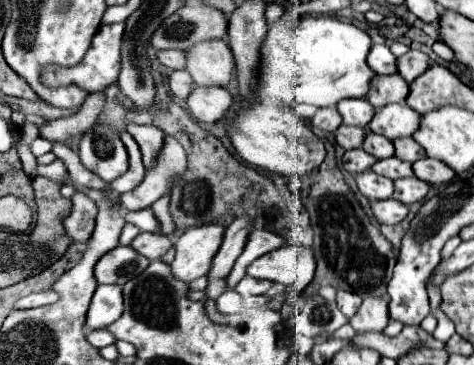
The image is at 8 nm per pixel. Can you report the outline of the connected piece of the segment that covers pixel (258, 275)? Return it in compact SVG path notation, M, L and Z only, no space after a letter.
M284 245L268 255L262 255L248 267L248 275L254 279L268 279L284 285L298 283L302 291L312 283L314 271L316 271L314 251L302 245Z

